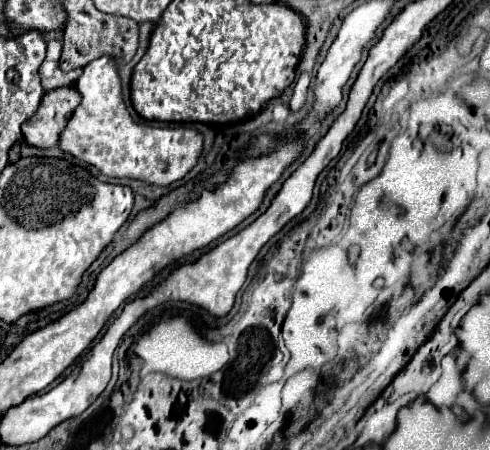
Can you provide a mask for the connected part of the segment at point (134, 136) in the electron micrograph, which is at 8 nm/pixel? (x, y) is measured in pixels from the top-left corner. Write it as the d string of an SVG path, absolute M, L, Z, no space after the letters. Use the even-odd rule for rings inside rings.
M104 55L100 59L94 59L86 67L82 67L82 75L76 79L74 89L82 95L82 101L76 107L76 111L72 113L72 117L68 119L68 125L64 127L64 131L60 135L58 147L64 153L96 167L100 173L104 173L108 177L128 177L128 179L138 179L138 181L144 181L150 185L170 185L170 183L182 179L196 165L196 161L202 153L202 135L192 128L150 127L150 125L136 123L124 107L118 65L110 57Z

